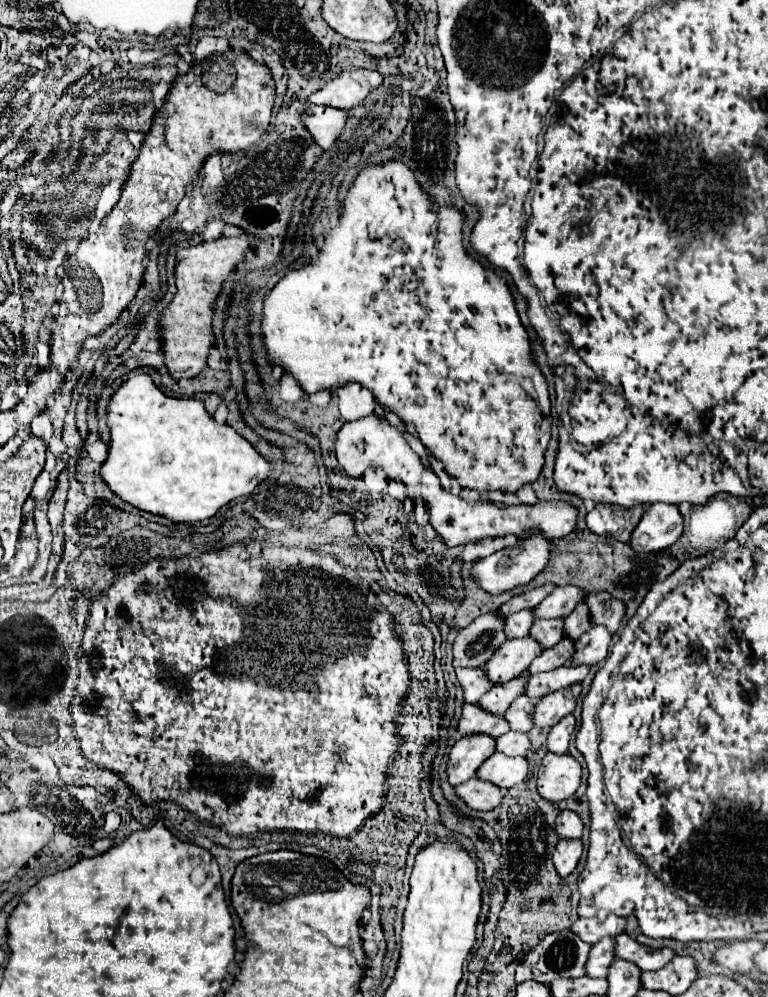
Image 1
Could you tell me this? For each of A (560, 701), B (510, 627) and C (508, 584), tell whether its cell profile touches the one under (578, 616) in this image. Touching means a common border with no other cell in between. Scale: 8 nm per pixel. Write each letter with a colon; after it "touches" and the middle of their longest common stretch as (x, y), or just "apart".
A: apart
B: apart
C: apart

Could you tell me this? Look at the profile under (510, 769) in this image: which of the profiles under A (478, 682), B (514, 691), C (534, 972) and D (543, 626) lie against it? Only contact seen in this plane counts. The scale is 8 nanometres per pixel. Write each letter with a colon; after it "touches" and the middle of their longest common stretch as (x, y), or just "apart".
A: apart
B: apart
C: apart
D: apart

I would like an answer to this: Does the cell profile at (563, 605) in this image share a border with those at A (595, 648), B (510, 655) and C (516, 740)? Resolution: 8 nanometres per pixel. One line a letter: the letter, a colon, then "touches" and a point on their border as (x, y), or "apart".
A: apart
B: apart
C: apart

